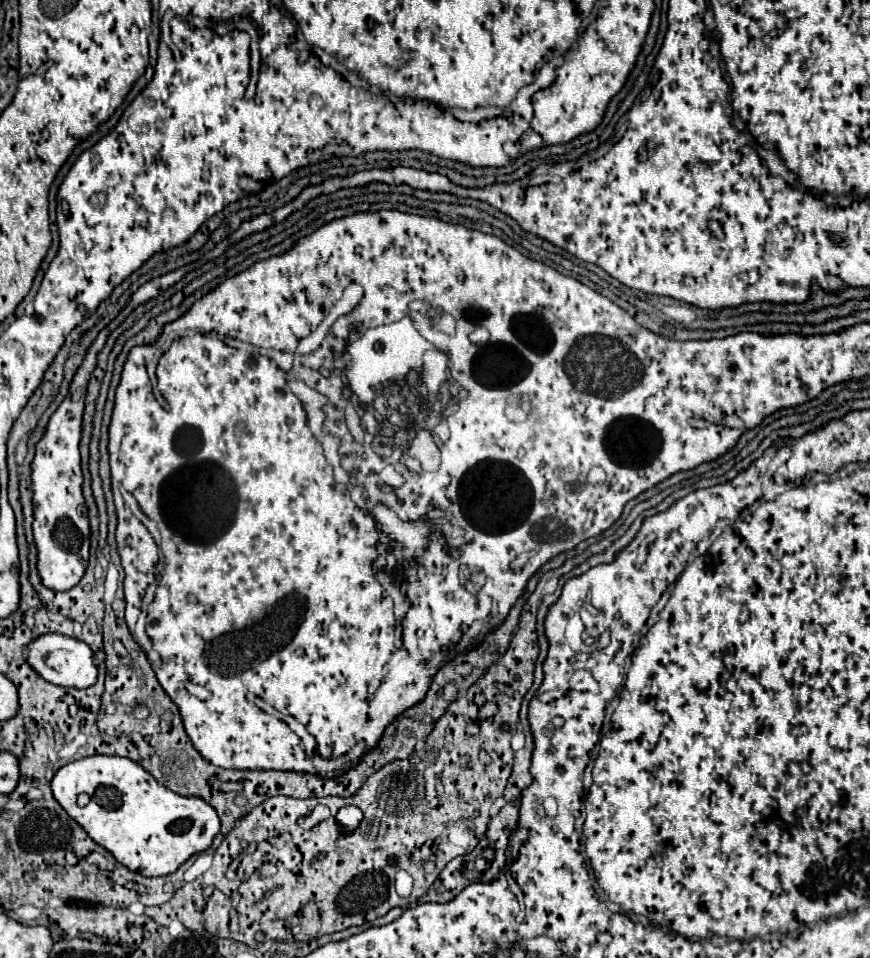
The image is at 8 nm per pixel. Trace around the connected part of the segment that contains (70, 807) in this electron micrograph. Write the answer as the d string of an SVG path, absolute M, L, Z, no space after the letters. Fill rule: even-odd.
M88 756L62 766L52 778L52 792L58 804L88 832L88 836L104 846L114 858L126 868L140 872L142 876L166 876L176 872L190 856L210 848L212 840L220 832L220 820L214 808L198 796L182 796L166 786L158 784L156 778L146 772L138 762L122 756ZM78 794L88 794L88 806L80 808L76 804Z

